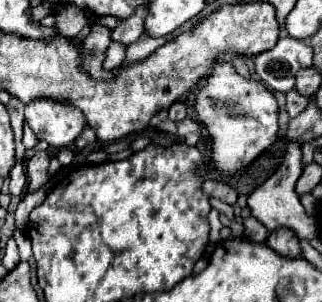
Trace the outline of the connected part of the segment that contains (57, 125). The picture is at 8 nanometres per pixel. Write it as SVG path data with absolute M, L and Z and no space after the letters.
M35 99L25 107L25 121L51 147L65 147L73 143L85 127L83 113L69 103L55 103L55 99Z

